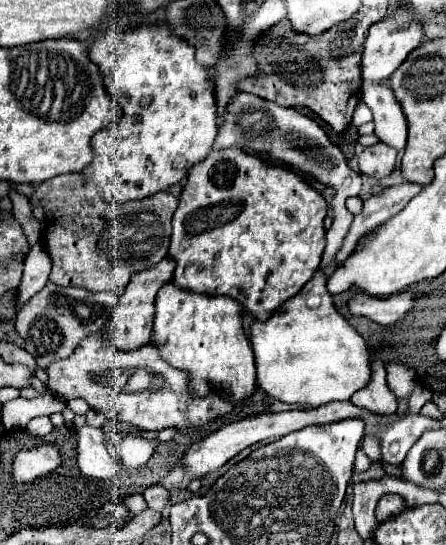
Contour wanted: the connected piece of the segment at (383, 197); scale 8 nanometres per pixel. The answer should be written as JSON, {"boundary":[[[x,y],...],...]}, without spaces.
{"boundary":[[[406,181],[402,185],[394,185],[384,189],[380,195],[370,197],[364,201],[364,207],[360,211],[360,215],[354,217],[348,235],[344,237],[342,247],[338,249],[338,253],[334,255],[336,263],[342,263],[356,247],[358,239],[362,235],[366,235],[368,231],[372,231],[376,225],[388,221],[392,215],[396,215],[398,211],[402,211],[406,207],[406,203],[416,197],[422,191],[422,185]]]}

